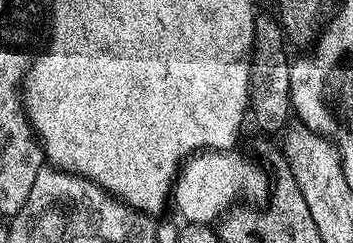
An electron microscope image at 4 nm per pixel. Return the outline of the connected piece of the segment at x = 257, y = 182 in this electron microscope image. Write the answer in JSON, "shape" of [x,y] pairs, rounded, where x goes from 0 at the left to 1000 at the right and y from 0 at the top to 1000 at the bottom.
{"shape":[[[575,613],[516,675],[493,741],[487,852],[518,885],[527,918],[595,926],[688,827],[737,844],[765,815],[771,737],[756,691],[669,626],[663,613]]]}

